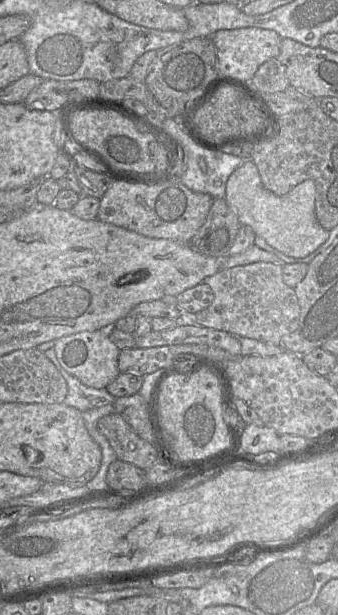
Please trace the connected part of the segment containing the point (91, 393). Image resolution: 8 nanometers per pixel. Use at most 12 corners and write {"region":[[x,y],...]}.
{"region":[[54,348],[44,355],[66,381],[63,404],[84,412],[114,403],[105,388],[86,386],[65,371]]}

